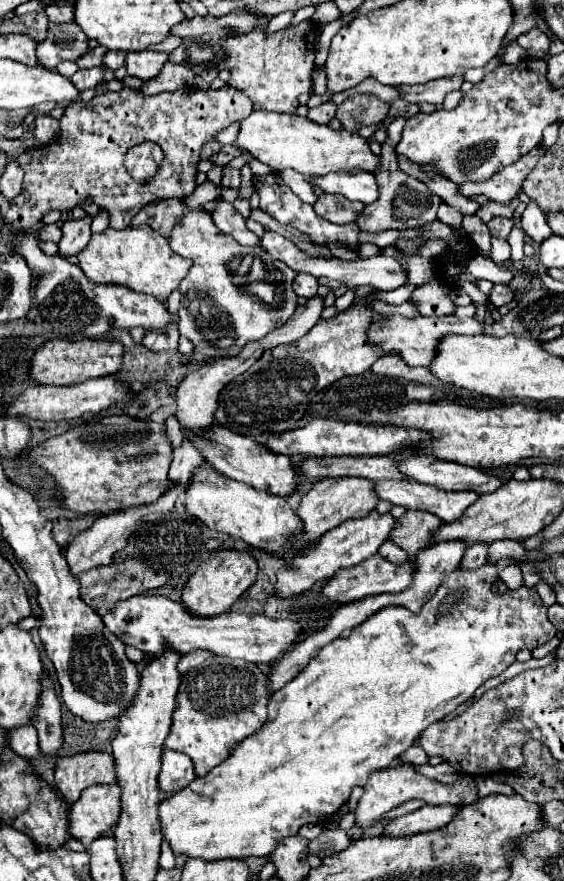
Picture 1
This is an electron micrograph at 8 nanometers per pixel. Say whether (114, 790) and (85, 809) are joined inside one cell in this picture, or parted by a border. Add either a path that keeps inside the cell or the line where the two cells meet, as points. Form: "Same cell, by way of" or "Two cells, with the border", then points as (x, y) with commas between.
Same cell, by way of (101, 804)

